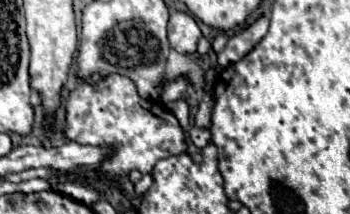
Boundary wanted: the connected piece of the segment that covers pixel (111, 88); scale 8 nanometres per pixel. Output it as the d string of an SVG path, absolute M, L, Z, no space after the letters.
M107 75L97 83L83 83L67 99L67 137L83 145L113 145L115 153L103 161L101 173L125 175L133 169L149 173L163 157L187 149L185 135L175 115L159 101L141 99L133 81L123 75Z

